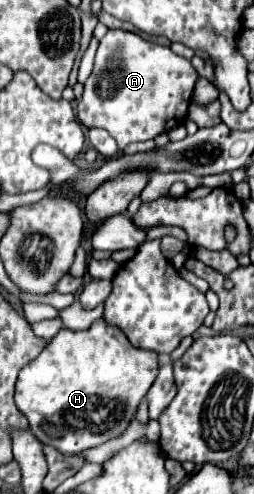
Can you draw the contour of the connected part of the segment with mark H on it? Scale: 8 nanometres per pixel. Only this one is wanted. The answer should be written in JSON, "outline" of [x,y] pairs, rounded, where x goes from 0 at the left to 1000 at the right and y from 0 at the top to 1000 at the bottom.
{"outline":[[[386,646],[339,670],[236,666],[181,694],[173,711],[142,723],[142,731],[110,735],[79,751],[63,775],[63,824],[102,840],[118,872],[157,897],[197,901],[252,921],[299,921],[331,909],[402,901],[409,893],[480,881],[520,844],[535,840],[535,824],[583,796],[614,759],[622,759],[614,715],[520,706],[488,674],[465,674],[465,666],[441,666],[441,658]]]}

